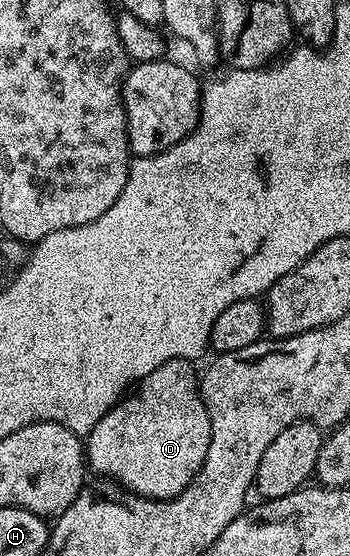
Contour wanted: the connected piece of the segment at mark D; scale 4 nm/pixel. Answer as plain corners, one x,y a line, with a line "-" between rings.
189,360
156,366
96,422
84,440
84,459
91,473
99,472
99,477
153,500
171,500
192,483
210,445
210,415
194,367

